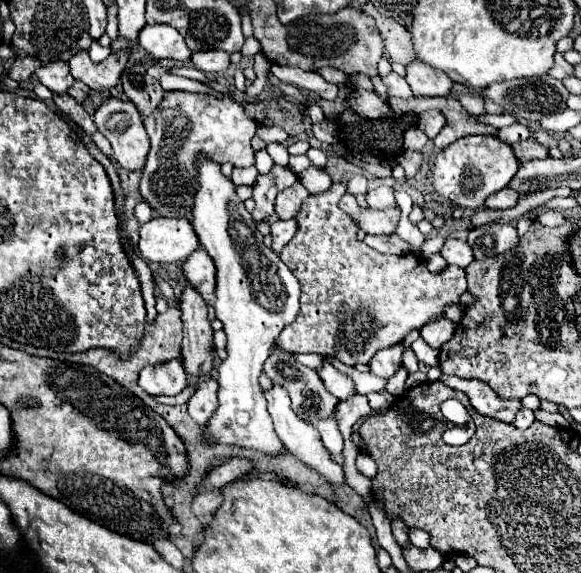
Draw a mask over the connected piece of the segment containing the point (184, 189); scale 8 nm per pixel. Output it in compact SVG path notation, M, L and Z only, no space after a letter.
M168 91L162 107L144 121L144 127L150 137L150 153L148 161L142 169L140 179L140 195L142 199L160 215L160 217L186 217L192 219L194 195L198 191L198 157L206 157L216 163L232 163L234 167L252 167L254 151L250 147L250 139L256 135L256 123L244 115L244 109L236 101L220 101L212 99L204 93L184 93L184 91Z

